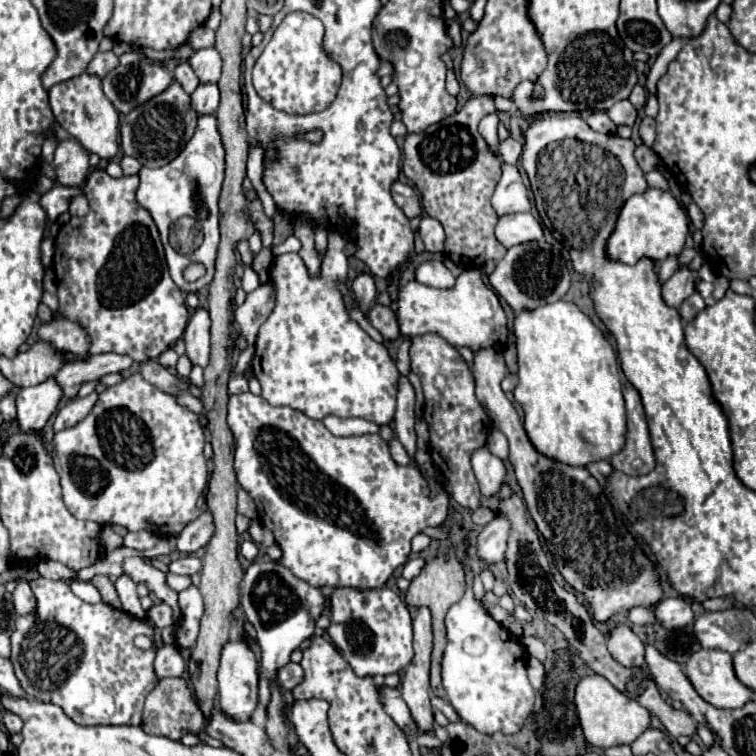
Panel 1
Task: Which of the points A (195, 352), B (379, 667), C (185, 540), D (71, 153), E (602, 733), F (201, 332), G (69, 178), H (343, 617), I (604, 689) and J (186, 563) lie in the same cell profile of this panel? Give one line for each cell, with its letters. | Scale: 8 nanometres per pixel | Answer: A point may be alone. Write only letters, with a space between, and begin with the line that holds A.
A F
B H
C
D G
E I
J

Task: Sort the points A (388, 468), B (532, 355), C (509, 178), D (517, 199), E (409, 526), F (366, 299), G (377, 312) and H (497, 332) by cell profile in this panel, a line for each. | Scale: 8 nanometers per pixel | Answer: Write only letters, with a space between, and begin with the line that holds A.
A E
B
C D
F
G
H

